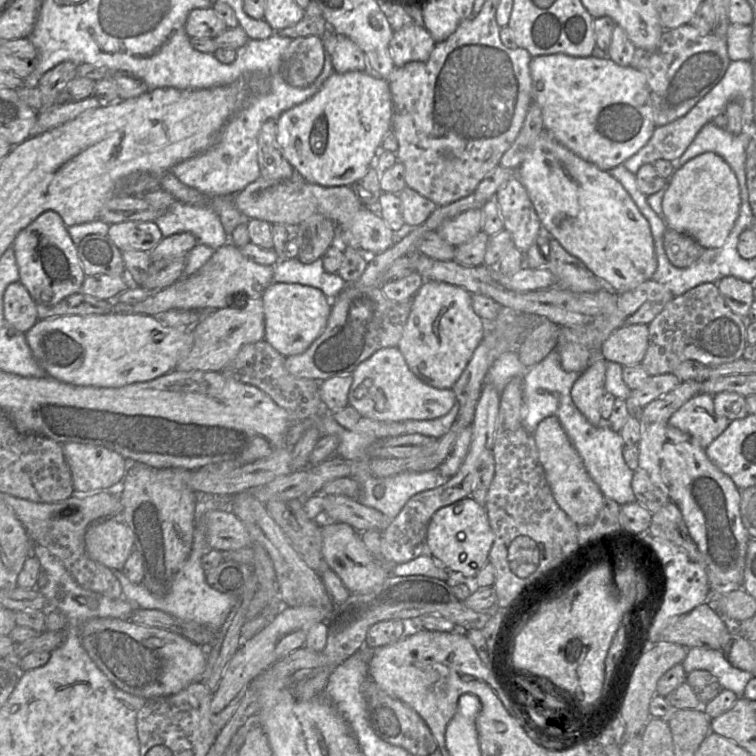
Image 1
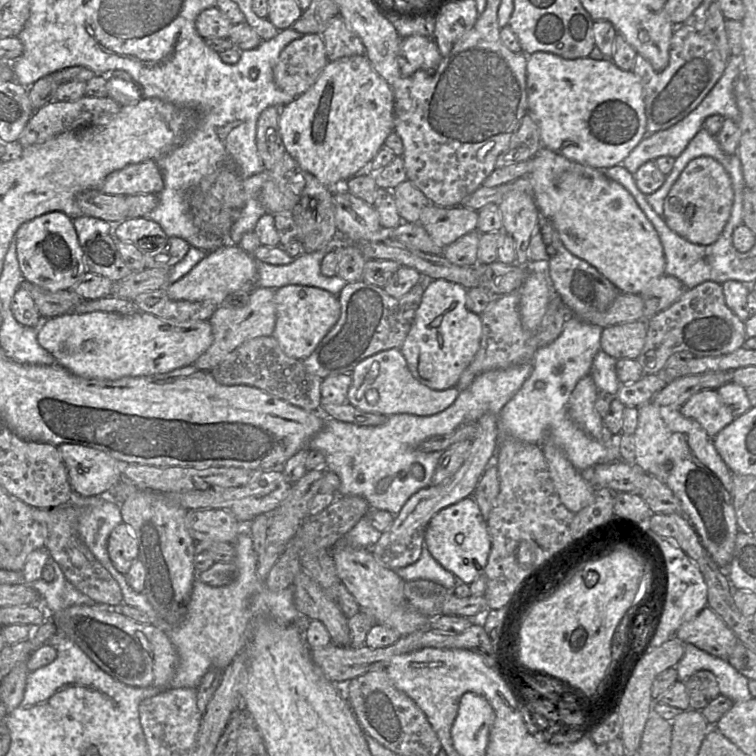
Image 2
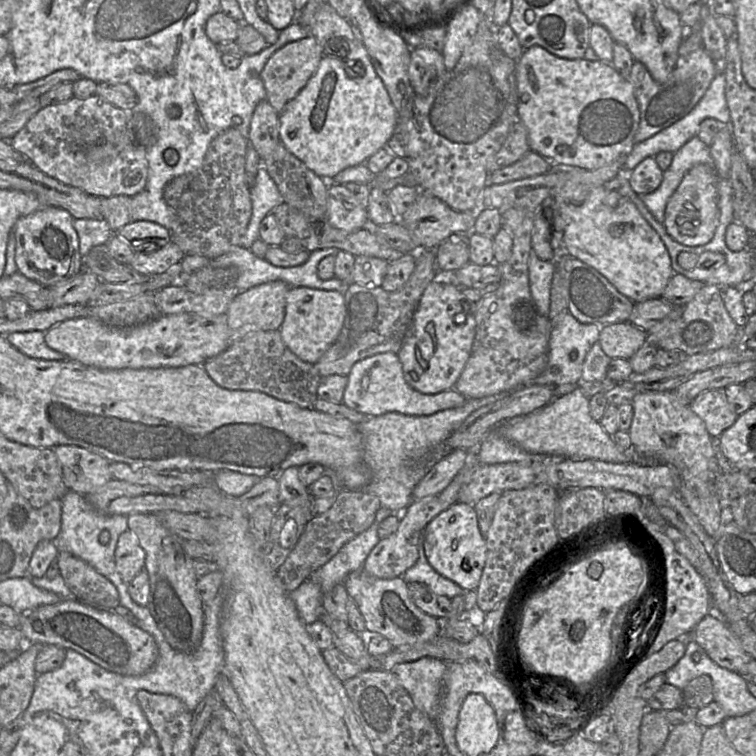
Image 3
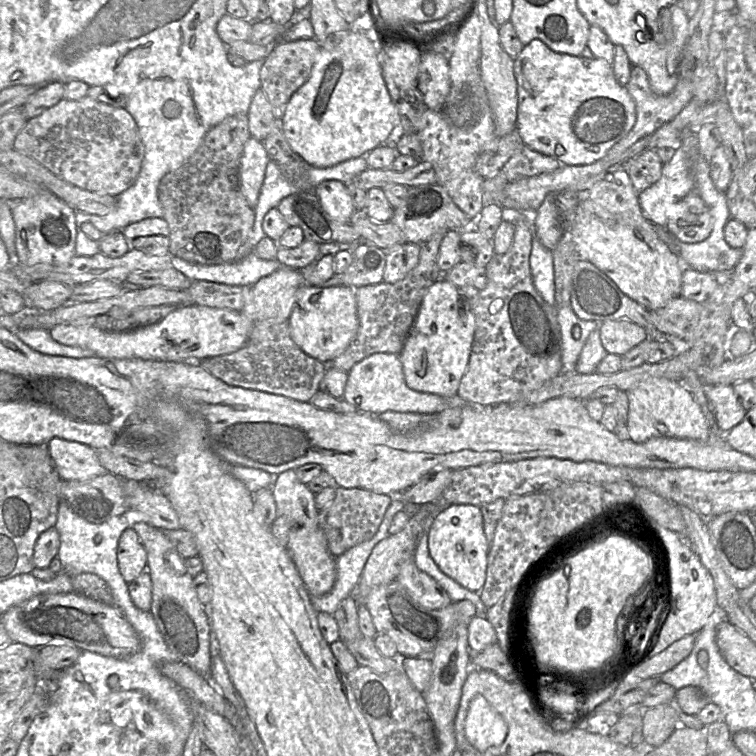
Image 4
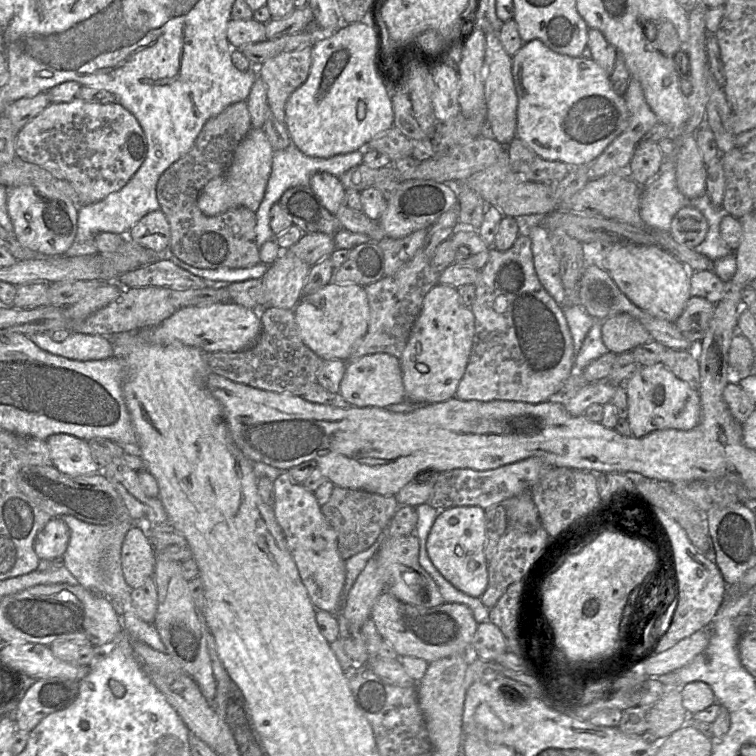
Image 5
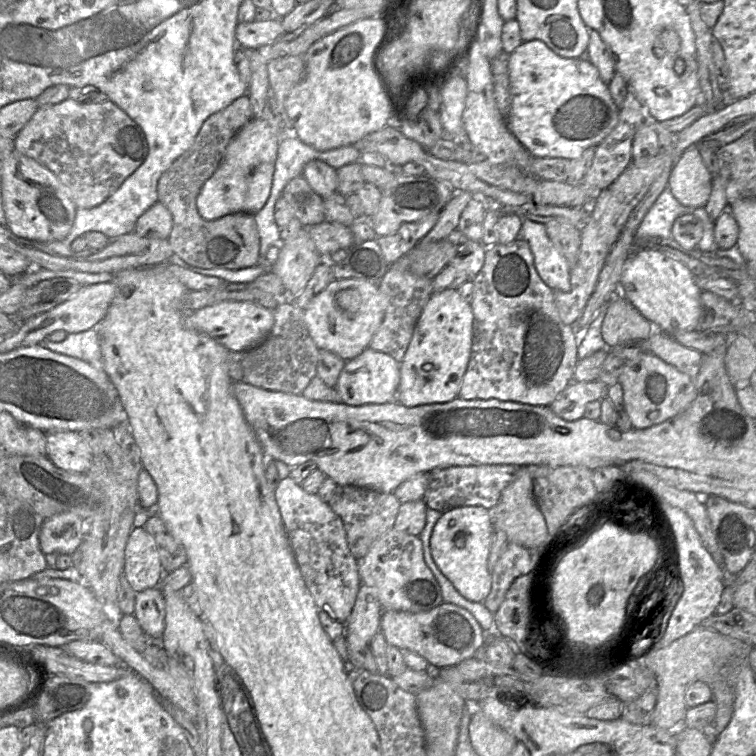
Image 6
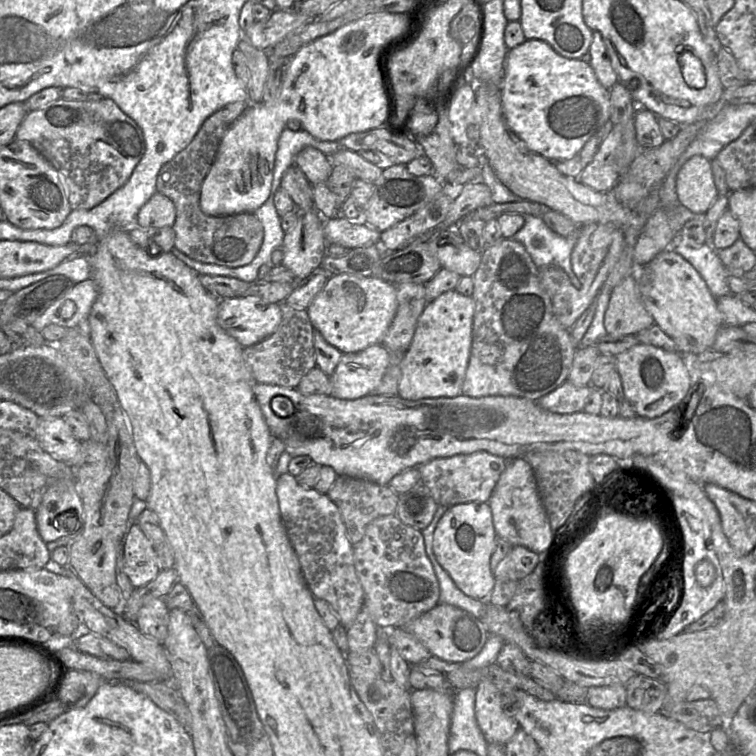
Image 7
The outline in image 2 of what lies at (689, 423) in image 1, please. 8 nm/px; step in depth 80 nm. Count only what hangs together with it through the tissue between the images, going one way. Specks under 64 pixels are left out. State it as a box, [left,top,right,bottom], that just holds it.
[679,389,735,439]

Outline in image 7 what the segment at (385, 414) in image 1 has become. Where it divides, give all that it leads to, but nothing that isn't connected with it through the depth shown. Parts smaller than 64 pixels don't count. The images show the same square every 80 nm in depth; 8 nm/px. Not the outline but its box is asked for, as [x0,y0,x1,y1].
[329,344,391,400]

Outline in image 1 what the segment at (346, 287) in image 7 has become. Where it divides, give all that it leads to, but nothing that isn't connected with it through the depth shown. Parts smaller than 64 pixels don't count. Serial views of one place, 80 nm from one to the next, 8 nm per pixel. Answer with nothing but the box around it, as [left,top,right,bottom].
[261,282,332,357]

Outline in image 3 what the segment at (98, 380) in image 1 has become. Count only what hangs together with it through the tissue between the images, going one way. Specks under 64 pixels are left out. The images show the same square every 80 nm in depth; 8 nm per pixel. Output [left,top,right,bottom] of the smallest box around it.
[44,313,229,370]

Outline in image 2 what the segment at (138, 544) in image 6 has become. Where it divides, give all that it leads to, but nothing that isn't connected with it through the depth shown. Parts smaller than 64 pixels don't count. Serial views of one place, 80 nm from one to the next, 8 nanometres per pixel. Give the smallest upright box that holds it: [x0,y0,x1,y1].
[107,522,139,576]

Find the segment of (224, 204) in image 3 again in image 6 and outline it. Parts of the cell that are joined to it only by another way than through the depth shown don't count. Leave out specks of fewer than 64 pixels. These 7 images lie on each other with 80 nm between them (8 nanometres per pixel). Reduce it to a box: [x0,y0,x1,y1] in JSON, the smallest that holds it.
[158,95,260,270]

